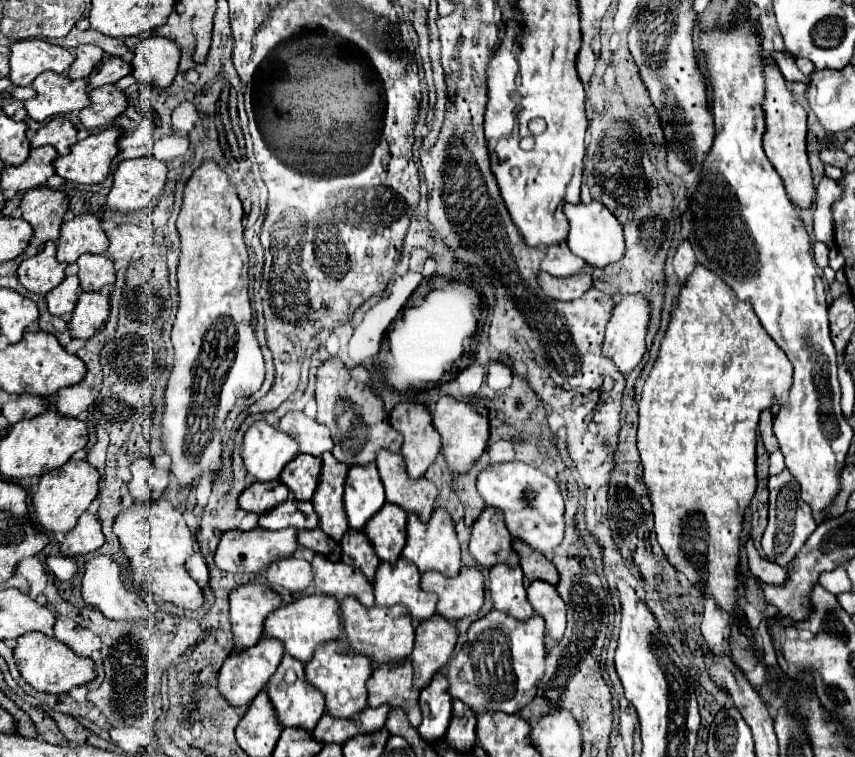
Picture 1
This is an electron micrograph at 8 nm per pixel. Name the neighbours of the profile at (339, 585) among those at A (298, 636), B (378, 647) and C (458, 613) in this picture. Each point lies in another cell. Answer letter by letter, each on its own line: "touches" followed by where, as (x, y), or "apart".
A: touches (328, 595)
B: touches (358, 601)
C: apart

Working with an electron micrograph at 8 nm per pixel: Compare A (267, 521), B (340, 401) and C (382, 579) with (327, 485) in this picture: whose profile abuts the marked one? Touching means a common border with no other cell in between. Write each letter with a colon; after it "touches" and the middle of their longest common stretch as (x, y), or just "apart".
A: touches (315, 512)
B: touches (338, 460)
C: apart

